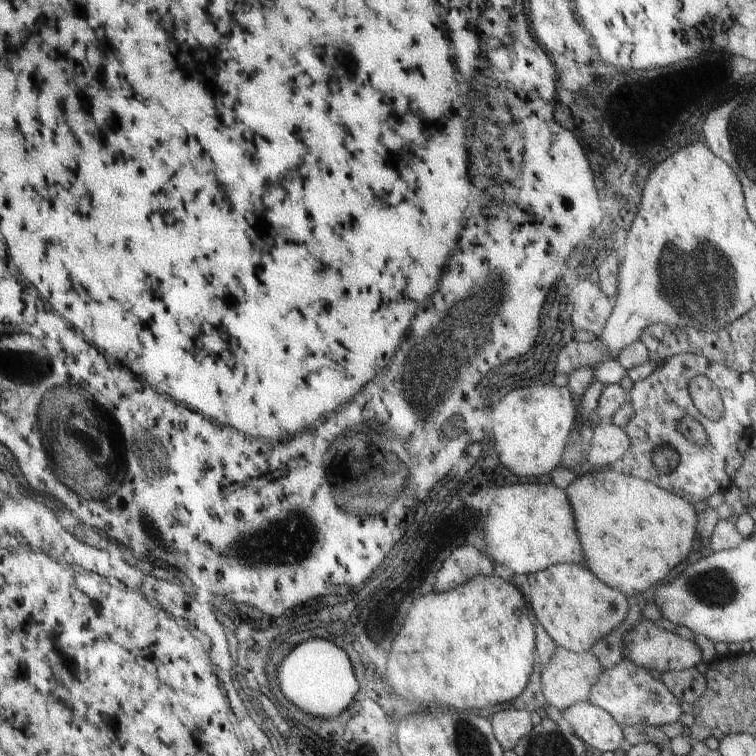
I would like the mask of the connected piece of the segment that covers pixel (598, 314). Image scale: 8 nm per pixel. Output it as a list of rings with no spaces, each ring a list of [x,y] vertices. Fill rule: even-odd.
[[[587,278],[577,280],[569,288],[571,288],[571,296],[574,298],[573,310],[570,315],[571,331],[586,330],[597,337],[612,311],[611,302]]]

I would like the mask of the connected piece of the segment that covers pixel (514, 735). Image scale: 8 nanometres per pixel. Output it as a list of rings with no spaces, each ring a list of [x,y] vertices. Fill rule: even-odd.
[[[523,709],[499,711],[488,717],[495,740],[504,751],[511,751],[519,739],[532,730],[531,715]]]

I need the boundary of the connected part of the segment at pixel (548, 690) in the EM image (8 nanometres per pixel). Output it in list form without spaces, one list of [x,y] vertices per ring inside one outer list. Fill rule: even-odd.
[[[555,647],[549,662],[540,669],[540,689],[547,704],[555,706],[559,711],[572,704],[583,702],[588,698],[590,684],[601,672],[600,664],[591,655],[591,651],[576,653],[563,647]]]

